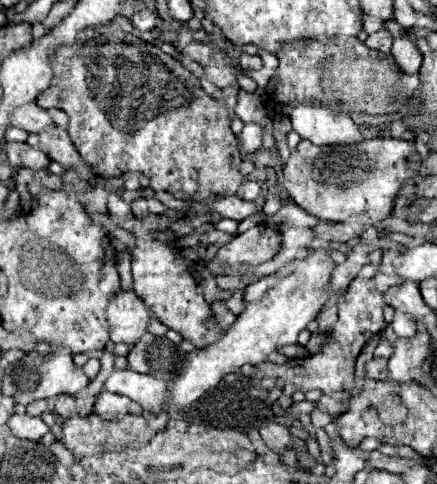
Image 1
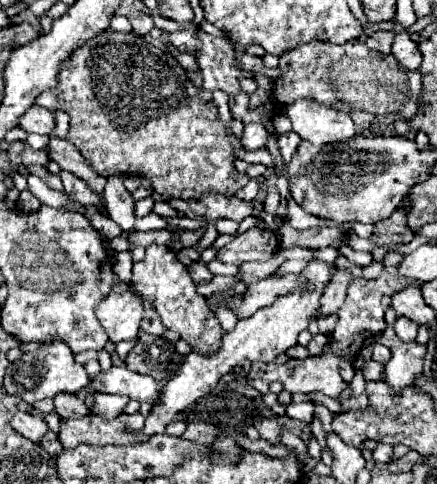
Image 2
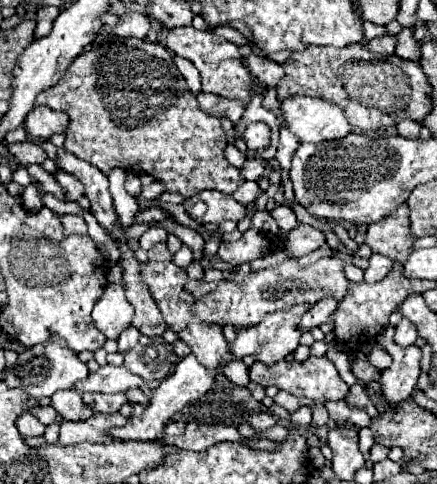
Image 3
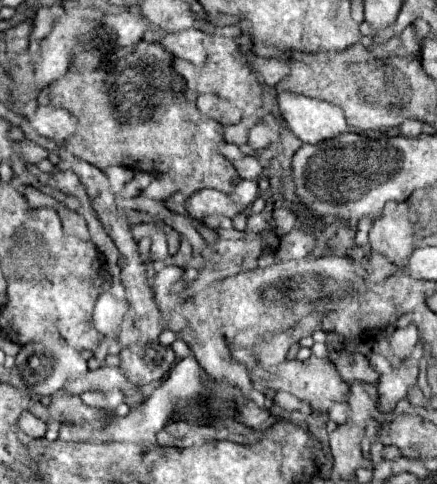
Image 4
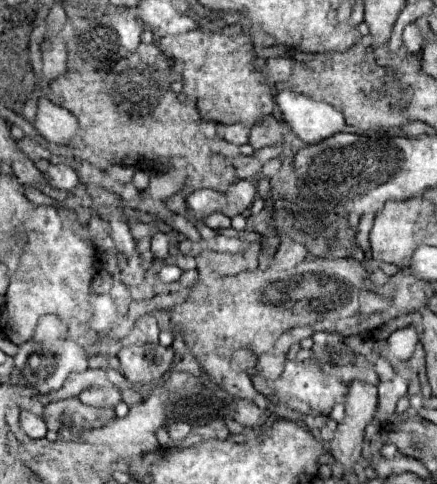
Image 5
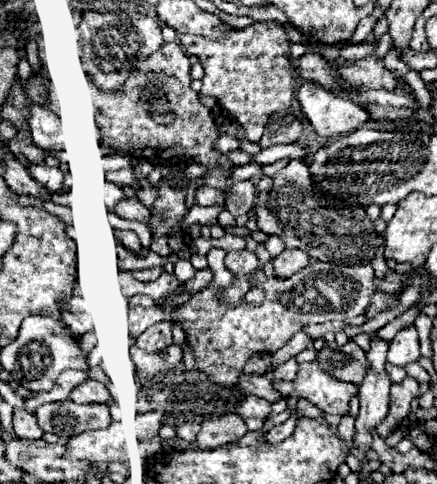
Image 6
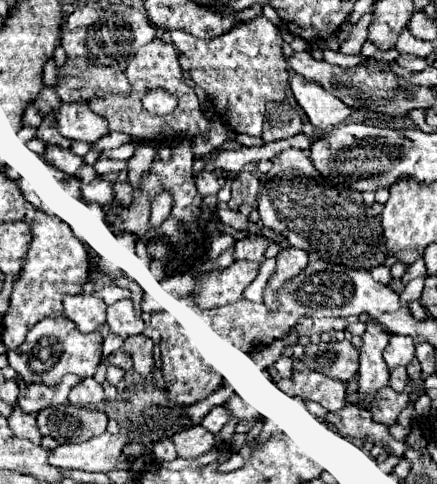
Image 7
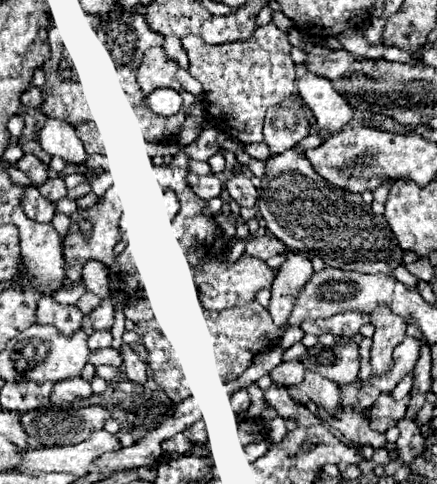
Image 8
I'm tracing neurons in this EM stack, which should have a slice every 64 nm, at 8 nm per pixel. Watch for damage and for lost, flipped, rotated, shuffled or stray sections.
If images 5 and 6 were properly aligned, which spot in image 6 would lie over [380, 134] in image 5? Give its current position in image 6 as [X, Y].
[406, 130]

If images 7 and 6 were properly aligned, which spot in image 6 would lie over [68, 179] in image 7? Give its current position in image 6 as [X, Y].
[45, 189]

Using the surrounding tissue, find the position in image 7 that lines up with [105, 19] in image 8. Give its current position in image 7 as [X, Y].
[100, 15]

